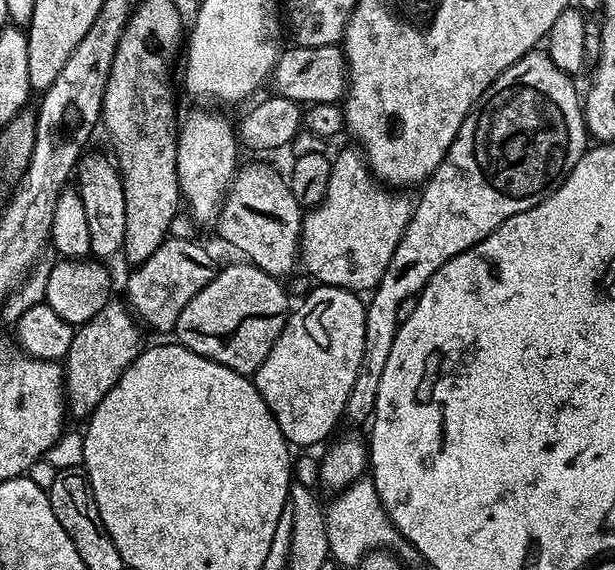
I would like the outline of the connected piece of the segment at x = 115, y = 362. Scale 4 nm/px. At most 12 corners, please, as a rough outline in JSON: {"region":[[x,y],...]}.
{"region":[[110,301],[75,330],[63,360],[67,411],[88,420],[143,350]]}

